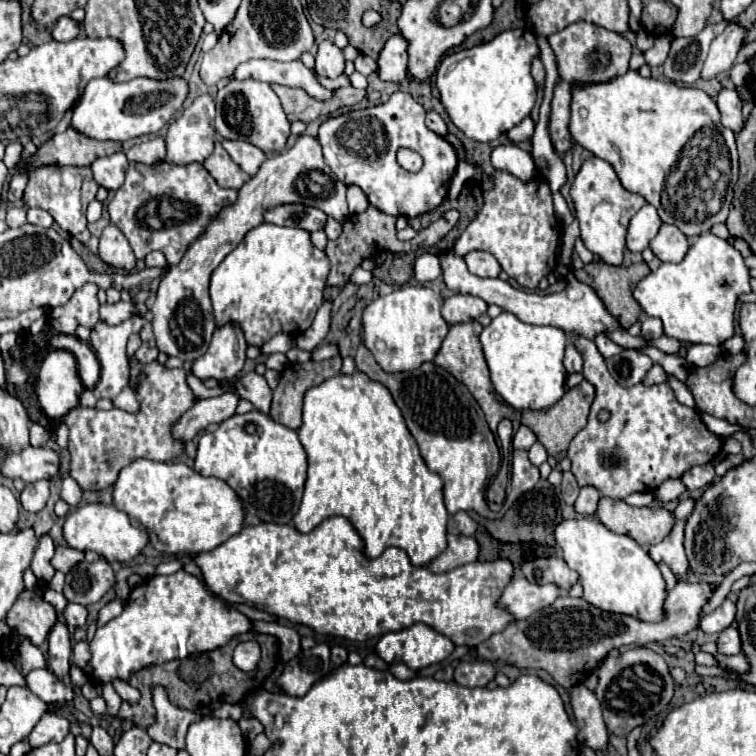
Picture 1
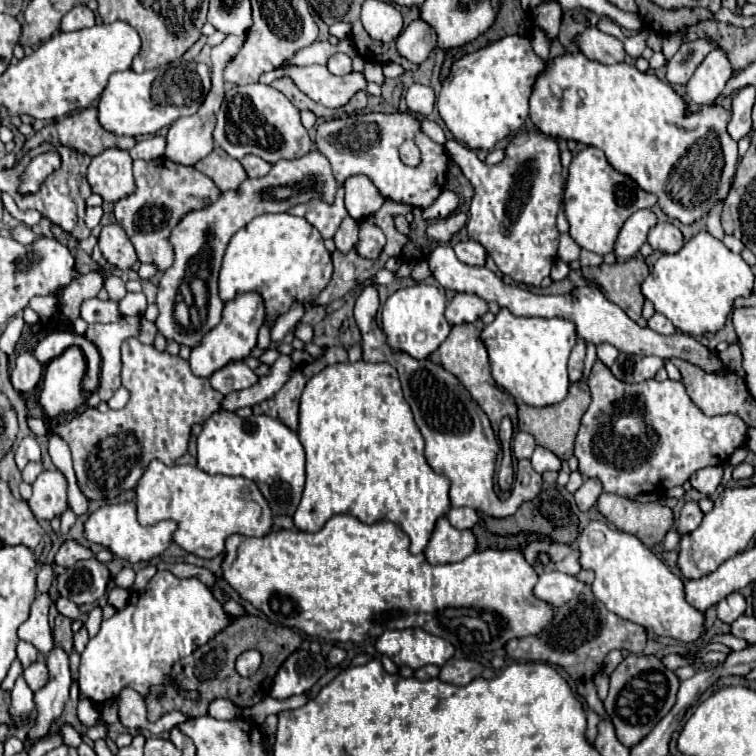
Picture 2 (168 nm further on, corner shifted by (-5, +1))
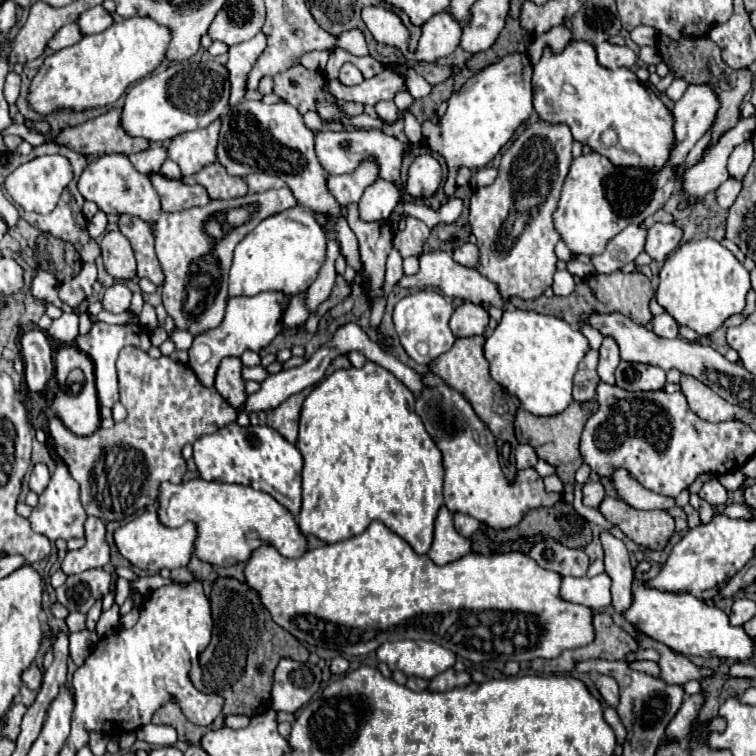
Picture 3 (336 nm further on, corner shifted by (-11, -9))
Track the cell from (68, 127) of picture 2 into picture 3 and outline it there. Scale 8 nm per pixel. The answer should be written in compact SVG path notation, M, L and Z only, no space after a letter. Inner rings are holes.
M112 108L84 124L64 128L52 138L56 144L62 144L84 156L100 158L104 154L136 154L148 148L148 140L130 138L120 128L120 108Z

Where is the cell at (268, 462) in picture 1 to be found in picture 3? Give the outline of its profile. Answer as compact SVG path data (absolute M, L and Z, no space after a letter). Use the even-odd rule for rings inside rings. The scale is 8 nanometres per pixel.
M236 422L228 424L194 442L194 462L204 480L252 486L254 490L262 490L276 498L294 516L298 516L300 512L304 458L300 450L274 428L268 426L242 428Z

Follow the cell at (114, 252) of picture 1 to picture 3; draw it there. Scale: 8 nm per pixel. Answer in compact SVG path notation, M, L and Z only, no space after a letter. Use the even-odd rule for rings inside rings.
M108 232L102 238L100 248L110 276L116 280L132 280L136 276L136 258L128 238L122 232Z

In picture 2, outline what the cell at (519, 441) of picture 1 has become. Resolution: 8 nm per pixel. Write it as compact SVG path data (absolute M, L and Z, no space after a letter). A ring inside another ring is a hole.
M518 432L514 438L512 438L512 450L514 450L514 456L520 460L520 458L530 458L532 452L536 448L536 442L534 442L534 436L532 434L526 434L526 432Z

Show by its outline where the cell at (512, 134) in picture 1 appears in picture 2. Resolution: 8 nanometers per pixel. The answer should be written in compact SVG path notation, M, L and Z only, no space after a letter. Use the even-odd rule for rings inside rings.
M582 52L562 54L548 60L542 74L538 74L530 96L530 118L540 132L600 148L612 168L628 174L640 184L640 188L658 196L658 204L666 216L676 218L682 224L692 224L704 216L714 202L726 198L736 172L738 146L726 132L730 120L728 110L712 104L692 116L684 116L684 108L684 98L654 74L644 74L626 62L604 66L588 60ZM710 132L716 132L718 138L726 136L726 142L718 142L724 160L720 184L714 190L714 198L708 198L700 208L688 208L674 202L666 192L668 176L690 146L700 138L708 138Z

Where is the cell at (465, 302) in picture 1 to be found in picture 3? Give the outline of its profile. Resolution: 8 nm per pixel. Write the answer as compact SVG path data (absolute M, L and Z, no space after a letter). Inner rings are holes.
M464 302L462 306L458 306L450 318L450 330L454 332L454 336L476 336L476 334L484 334L486 326L488 326L488 310L480 304L472 304L472 302Z

